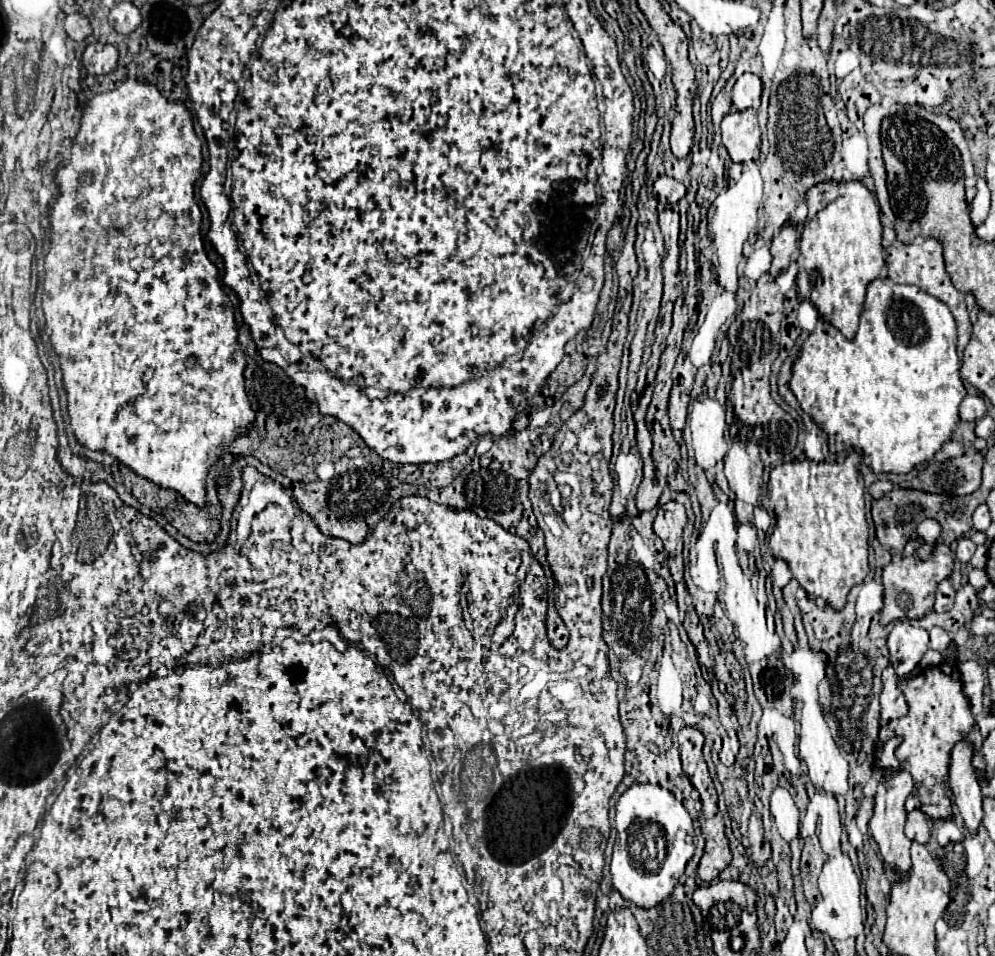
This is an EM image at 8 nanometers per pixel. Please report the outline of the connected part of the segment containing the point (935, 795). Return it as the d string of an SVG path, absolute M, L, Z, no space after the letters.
M943 662L939 666L927 668L917 676L899 680L899 688L909 704L909 714L895 722L889 722L879 732L879 744L891 736L901 736L903 742L897 748L897 758L901 766L911 772L915 788L907 798L907 812L923 810L929 818L949 818L951 816L951 790L949 790L949 750L973 728L975 718L971 714L969 700L963 692L961 674L955 664Z

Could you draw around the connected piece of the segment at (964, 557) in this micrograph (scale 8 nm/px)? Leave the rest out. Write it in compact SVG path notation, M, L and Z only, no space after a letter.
M961 538L961 540L957 542L955 556L957 556L957 560L959 560L961 564L963 564L963 562L969 562L971 556L973 556L973 552L975 552L975 544L973 544L969 538Z

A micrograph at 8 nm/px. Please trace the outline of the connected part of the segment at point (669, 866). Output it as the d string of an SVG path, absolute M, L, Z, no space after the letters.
M635 782L615 804L617 840L611 860L611 882L629 902L651 908L663 902L675 888L685 864L695 852L695 834L685 806L665 788L651 782Z

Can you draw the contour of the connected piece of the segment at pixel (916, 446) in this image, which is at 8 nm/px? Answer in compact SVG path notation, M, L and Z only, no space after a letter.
M875 278L867 286L857 336L847 340L835 326L819 318L793 362L789 388L803 412L827 434L833 452L861 448L871 460L875 474L907 474L913 466L933 458L957 428L957 408L967 394L959 368L957 326L951 310L917 286L901 286L891 278Z

